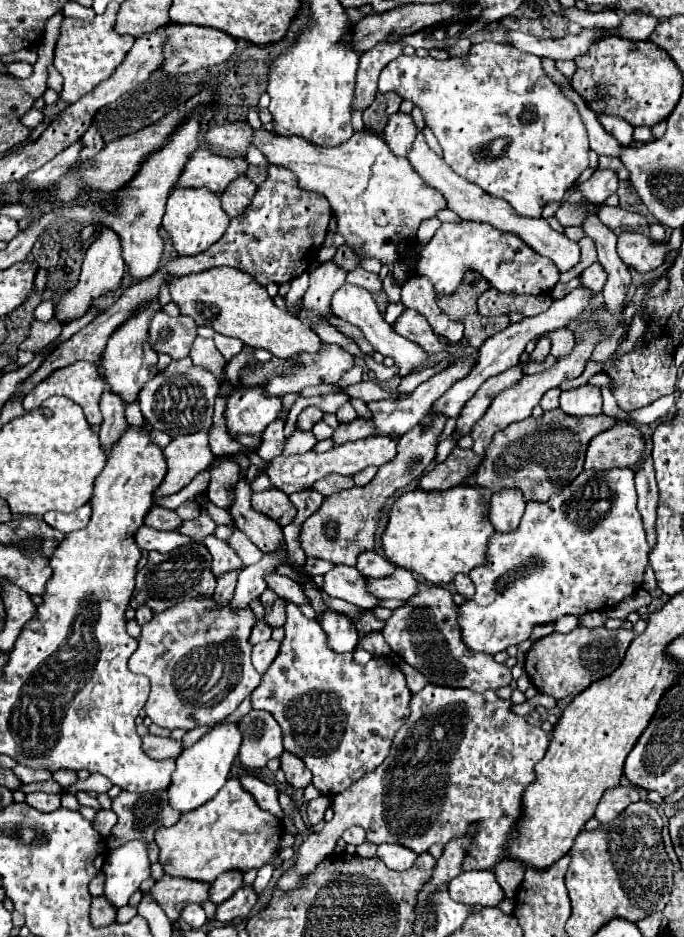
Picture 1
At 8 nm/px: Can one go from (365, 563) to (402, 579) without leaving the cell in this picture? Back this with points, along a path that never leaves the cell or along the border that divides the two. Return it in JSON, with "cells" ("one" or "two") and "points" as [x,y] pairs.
{"cells":"two","points":[[367,579],[386,578],[386,576],[391,576],[392,574],[394,574],[394,572],[397,570],[397,567]]}

